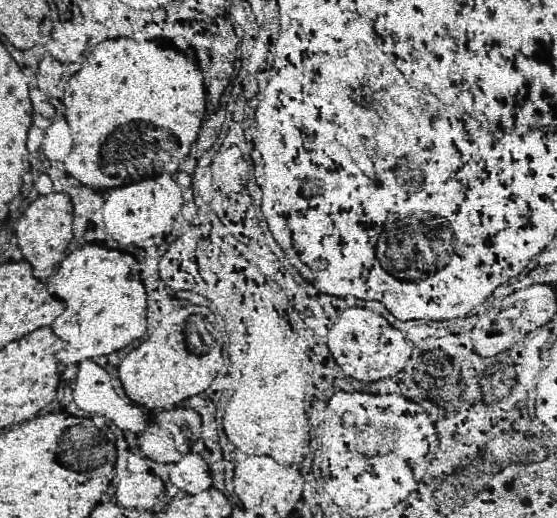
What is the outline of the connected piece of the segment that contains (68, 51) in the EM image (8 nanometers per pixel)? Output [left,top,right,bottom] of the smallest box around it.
[46,21,86,65]

